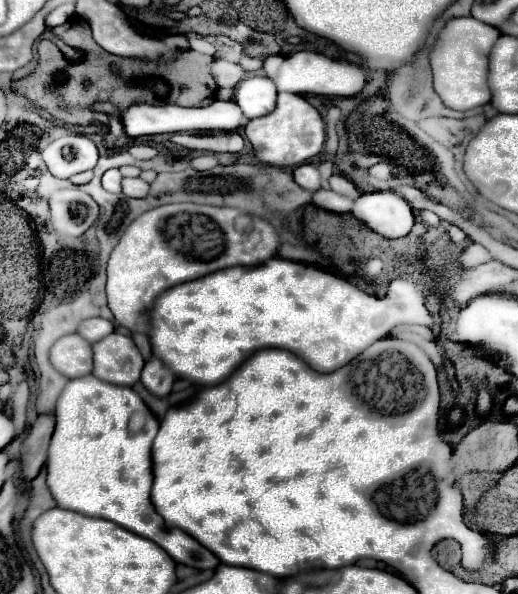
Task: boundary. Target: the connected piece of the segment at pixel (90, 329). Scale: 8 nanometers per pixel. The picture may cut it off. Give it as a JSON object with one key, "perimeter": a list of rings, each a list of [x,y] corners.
{"perimeter":[[[88,318],[78,326],[78,334],[88,338],[88,342],[92,342],[92,344],[98,342],[100,338],[108,336],[110,332],[114,332],[114,326],[112,326],[112,322],[104,320],[104,318]]]}

